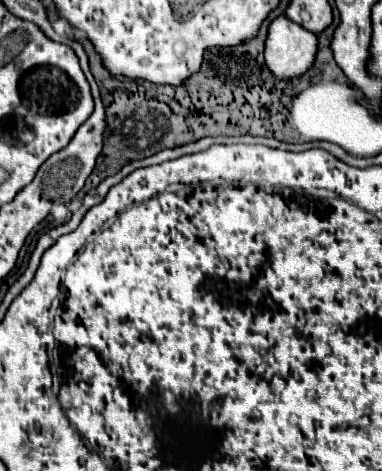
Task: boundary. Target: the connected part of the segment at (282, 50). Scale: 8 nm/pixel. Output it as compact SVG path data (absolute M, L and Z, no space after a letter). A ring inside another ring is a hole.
M286 15L274 19L266 39L266 65L276 81L302 77L312 69L318 51L318 39L304 27L292 23Z

